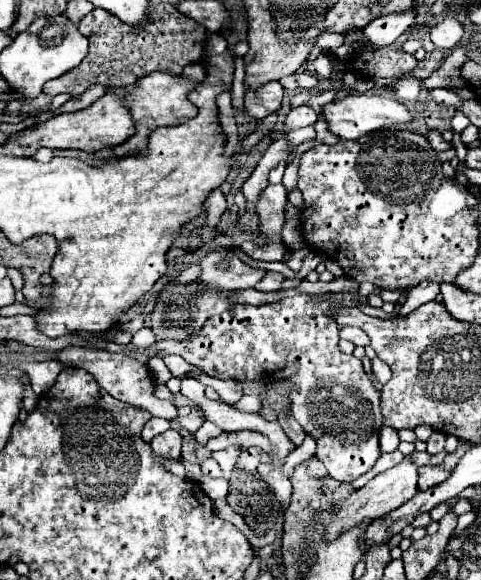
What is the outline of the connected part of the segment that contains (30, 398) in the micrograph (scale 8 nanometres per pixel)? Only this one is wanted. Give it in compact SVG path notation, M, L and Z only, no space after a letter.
M22 378L22 382L24 382L24 408L26 408L26 412L32 412L34 408L36 408L36 402L38 402L38 396L34 394L34 390L32 390L32 386L30 386L30 380L28 378Z

